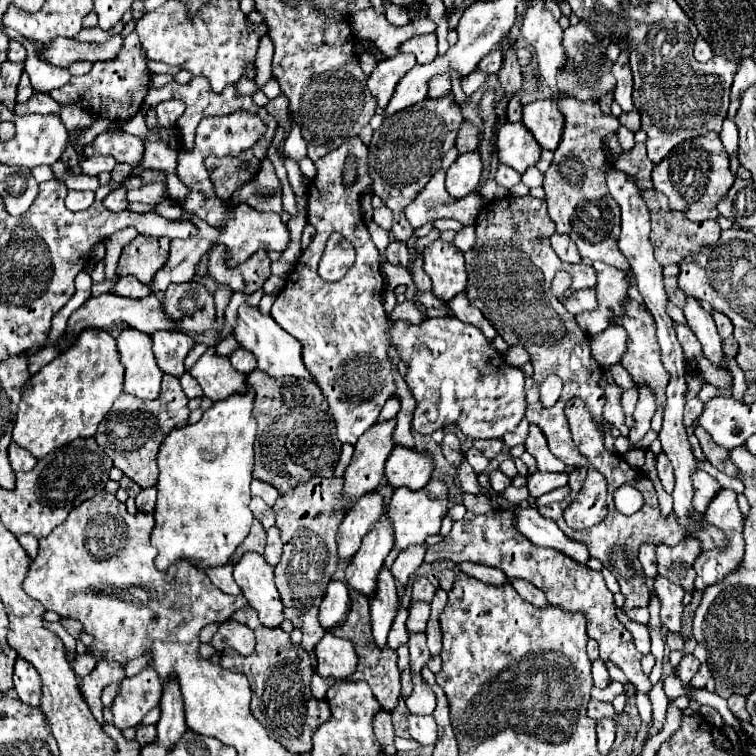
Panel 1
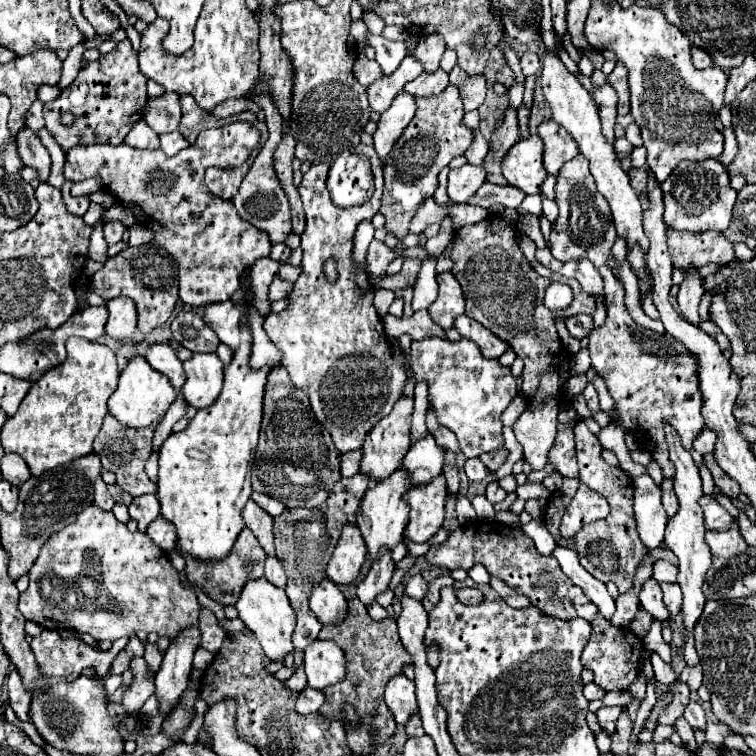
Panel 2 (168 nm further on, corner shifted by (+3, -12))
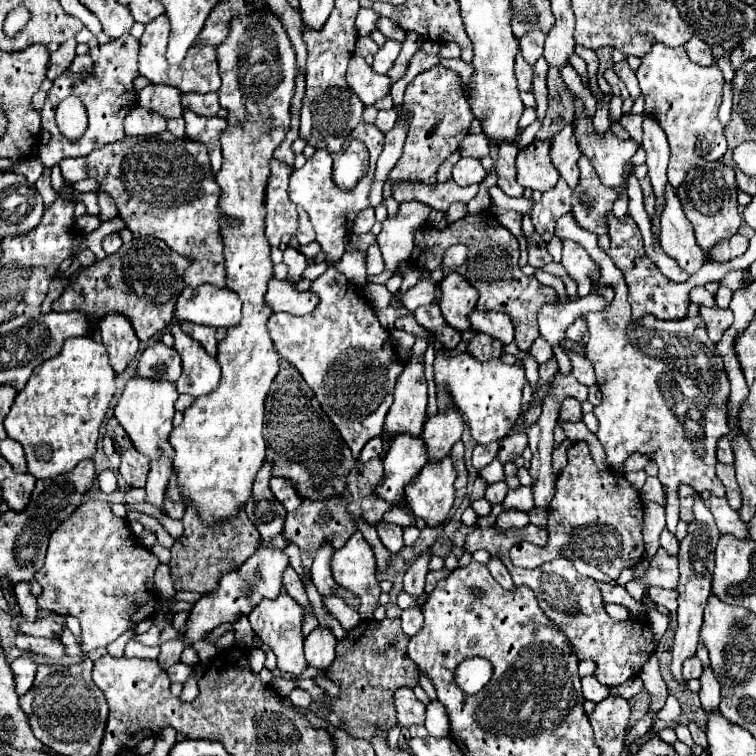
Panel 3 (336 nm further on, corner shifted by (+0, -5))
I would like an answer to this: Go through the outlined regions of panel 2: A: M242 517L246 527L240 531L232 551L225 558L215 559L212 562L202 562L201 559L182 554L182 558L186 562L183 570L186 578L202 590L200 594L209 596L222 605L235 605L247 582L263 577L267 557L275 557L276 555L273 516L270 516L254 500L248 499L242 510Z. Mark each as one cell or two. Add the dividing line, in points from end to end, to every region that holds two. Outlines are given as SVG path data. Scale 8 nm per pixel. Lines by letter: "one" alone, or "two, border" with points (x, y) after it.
A: two, border (246, 527), (257, 539), (266, 557)

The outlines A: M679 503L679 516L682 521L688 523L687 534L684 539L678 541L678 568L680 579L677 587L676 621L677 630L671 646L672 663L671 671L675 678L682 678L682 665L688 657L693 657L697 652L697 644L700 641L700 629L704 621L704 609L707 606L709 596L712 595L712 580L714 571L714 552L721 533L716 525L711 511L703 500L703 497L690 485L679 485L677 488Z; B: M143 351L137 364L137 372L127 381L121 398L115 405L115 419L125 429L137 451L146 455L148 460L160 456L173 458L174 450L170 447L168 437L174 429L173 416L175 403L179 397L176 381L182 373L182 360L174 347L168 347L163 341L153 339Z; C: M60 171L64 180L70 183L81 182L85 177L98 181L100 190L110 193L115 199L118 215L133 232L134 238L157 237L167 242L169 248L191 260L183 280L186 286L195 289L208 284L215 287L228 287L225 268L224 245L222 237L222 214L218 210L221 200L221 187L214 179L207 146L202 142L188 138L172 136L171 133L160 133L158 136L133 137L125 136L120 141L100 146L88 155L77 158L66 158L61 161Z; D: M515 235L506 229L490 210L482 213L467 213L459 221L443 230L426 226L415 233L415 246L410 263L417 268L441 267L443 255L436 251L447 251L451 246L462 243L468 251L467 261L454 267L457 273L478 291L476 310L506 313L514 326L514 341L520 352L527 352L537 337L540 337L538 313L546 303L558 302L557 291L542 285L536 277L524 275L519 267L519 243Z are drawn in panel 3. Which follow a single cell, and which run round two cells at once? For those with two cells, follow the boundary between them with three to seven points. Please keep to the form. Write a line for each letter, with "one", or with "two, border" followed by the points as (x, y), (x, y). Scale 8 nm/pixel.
A: two, border (696, 492), (693, 495), (691, 506), (693, 517), (688, 523)
B: two, border (136, 374), (156, 379), (164, 378), (175, 382)
C: one
D: one

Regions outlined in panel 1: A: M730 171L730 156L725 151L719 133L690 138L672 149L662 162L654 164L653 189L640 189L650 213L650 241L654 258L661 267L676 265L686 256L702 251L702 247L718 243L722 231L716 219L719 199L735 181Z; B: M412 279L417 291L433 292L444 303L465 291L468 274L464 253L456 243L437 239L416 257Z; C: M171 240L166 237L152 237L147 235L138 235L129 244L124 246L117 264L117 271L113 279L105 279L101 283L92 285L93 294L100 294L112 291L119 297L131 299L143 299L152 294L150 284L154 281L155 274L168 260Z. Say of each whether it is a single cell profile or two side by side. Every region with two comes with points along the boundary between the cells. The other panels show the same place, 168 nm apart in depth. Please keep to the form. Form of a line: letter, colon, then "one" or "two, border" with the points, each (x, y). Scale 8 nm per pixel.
A: two, border (653, 189), (660, 191), (673, 209), (680, 210), (691, 220), (715, 219)
B: two, border (419, 255), (421, 258), (421, 269), (430, 279), (432, 291)
C: two, border (149, 285), (133, 274), (127, 274), (121, 275), (114, 282), (111, 286), (112, 290)

